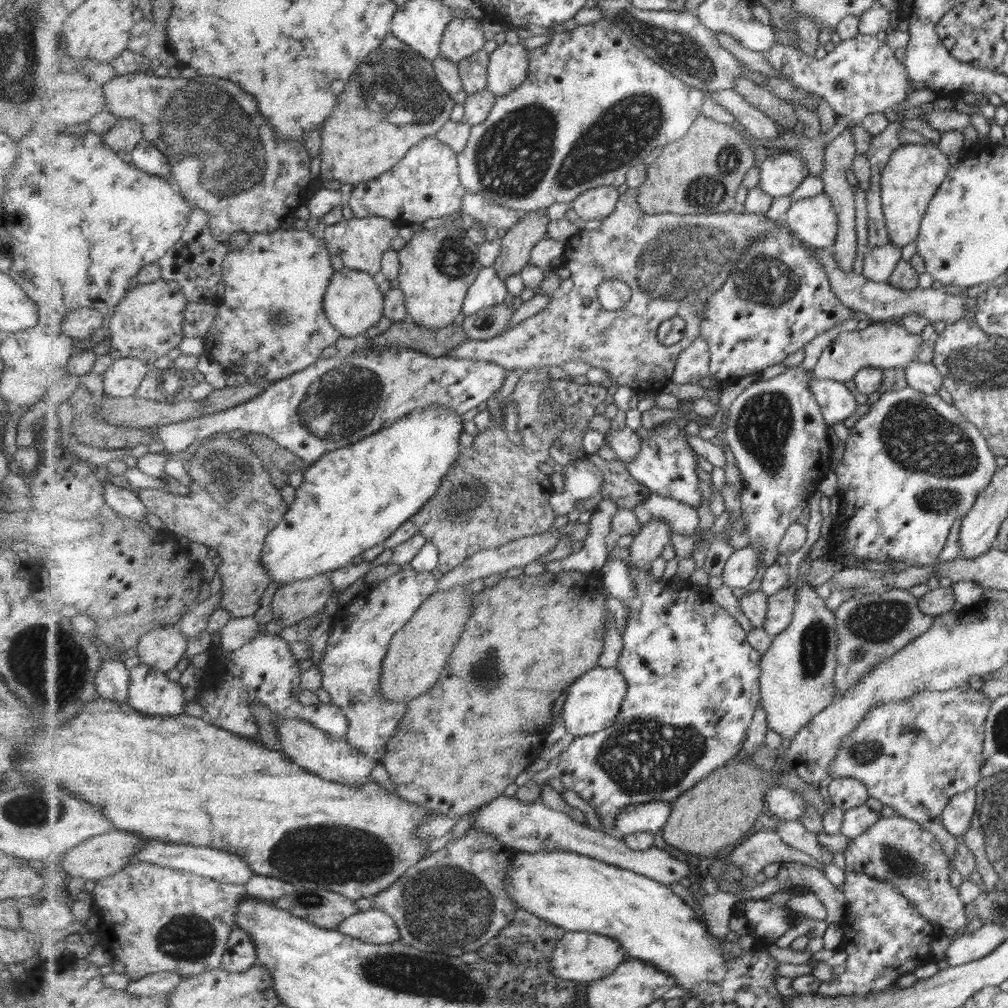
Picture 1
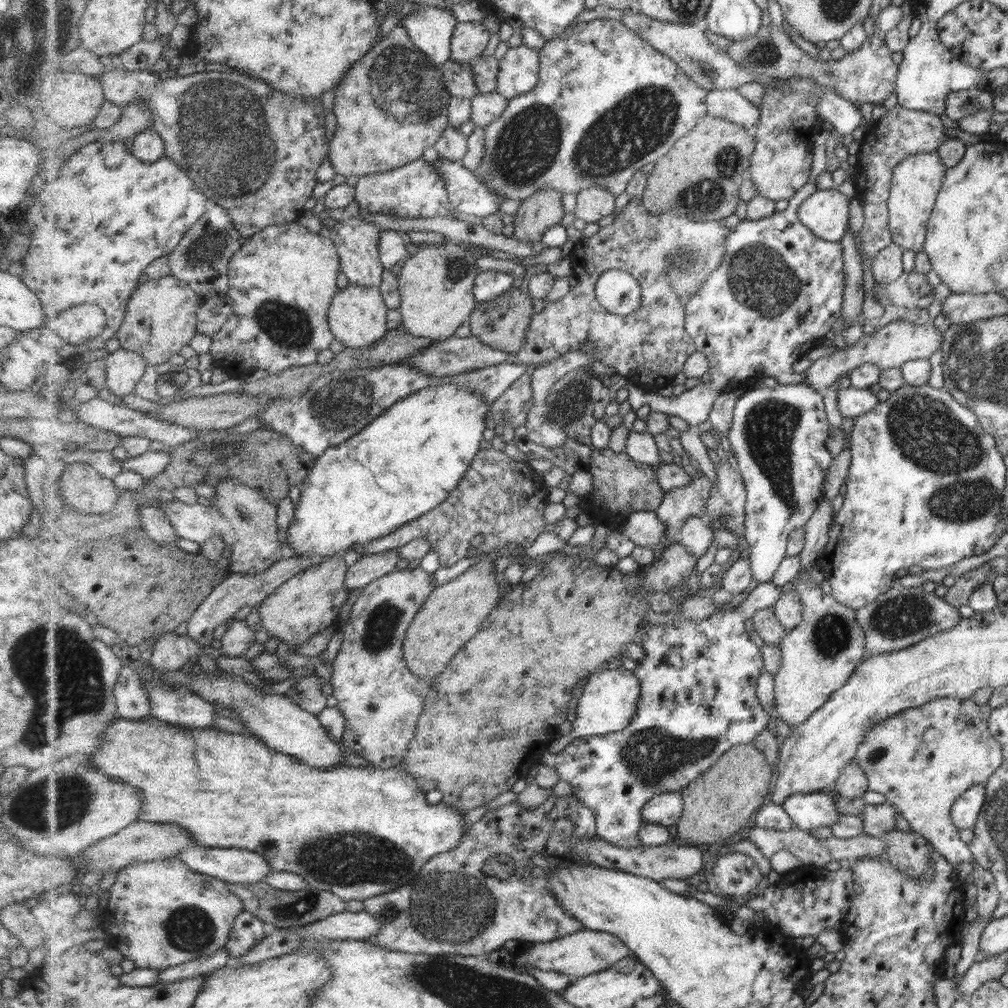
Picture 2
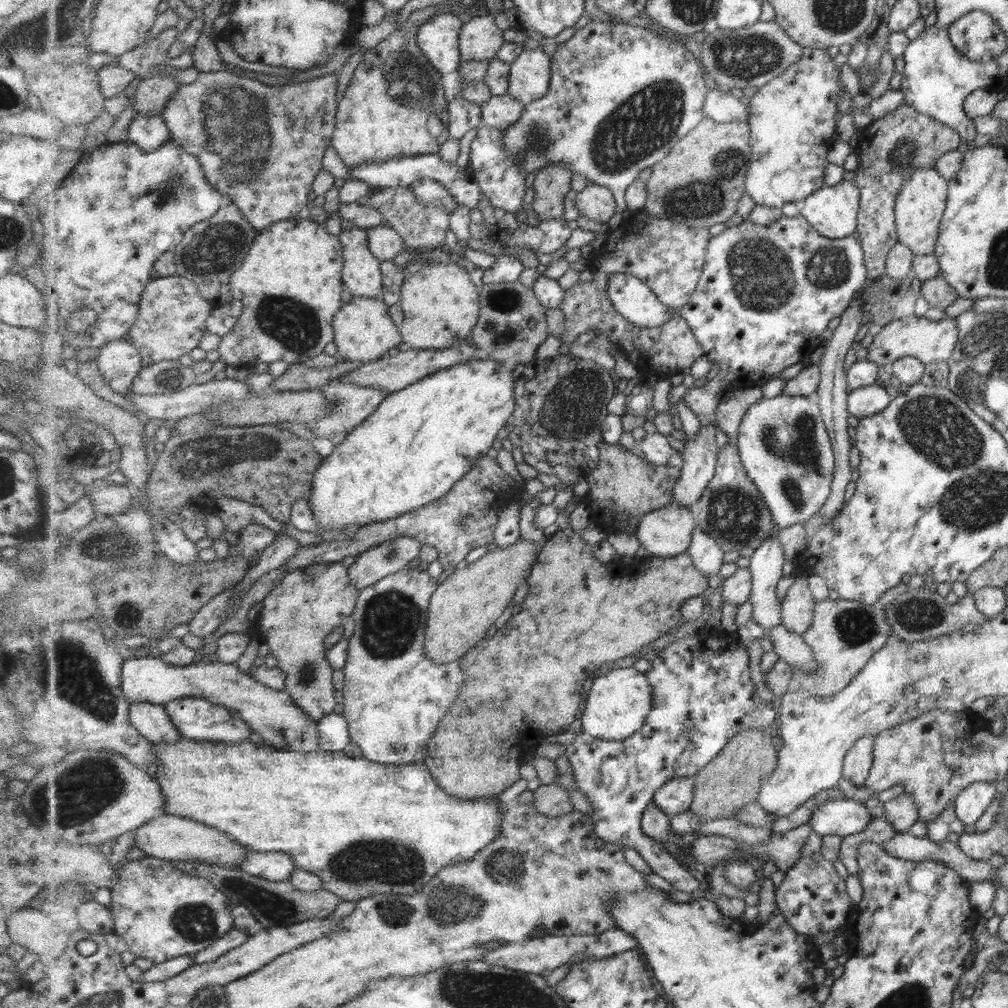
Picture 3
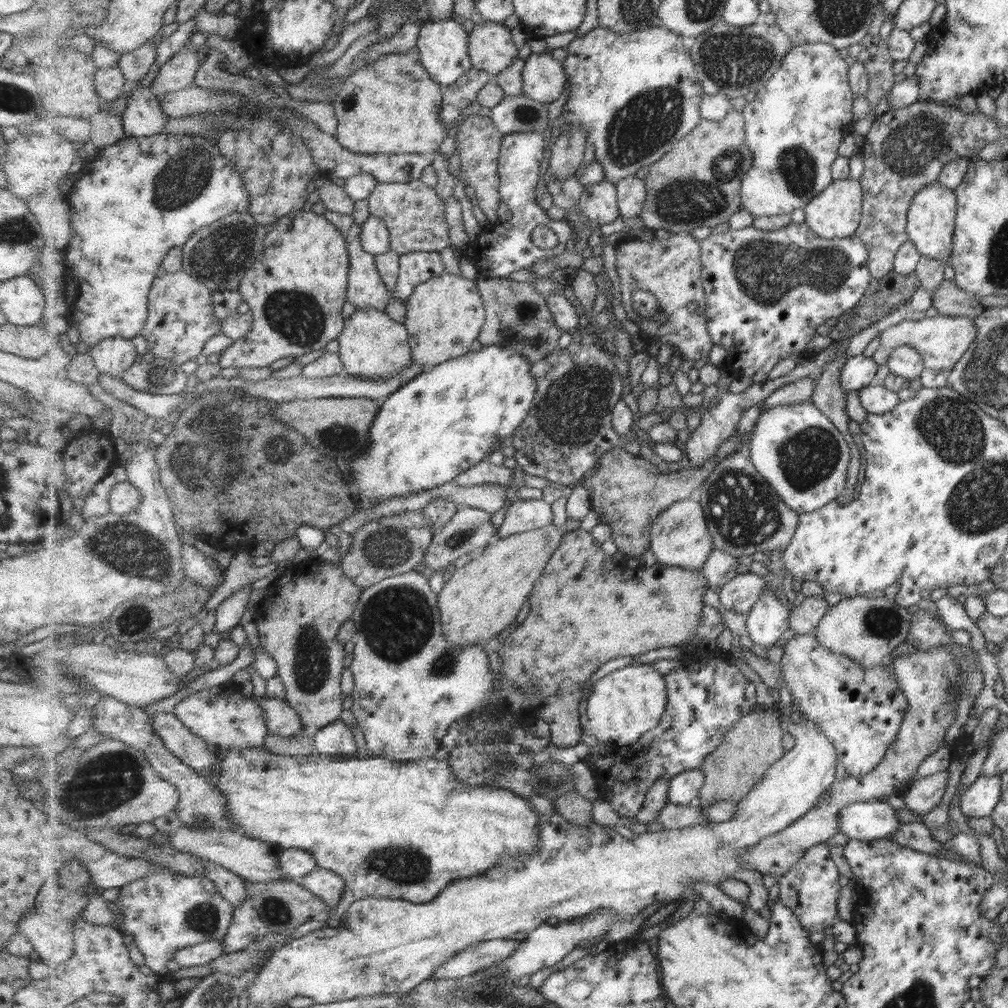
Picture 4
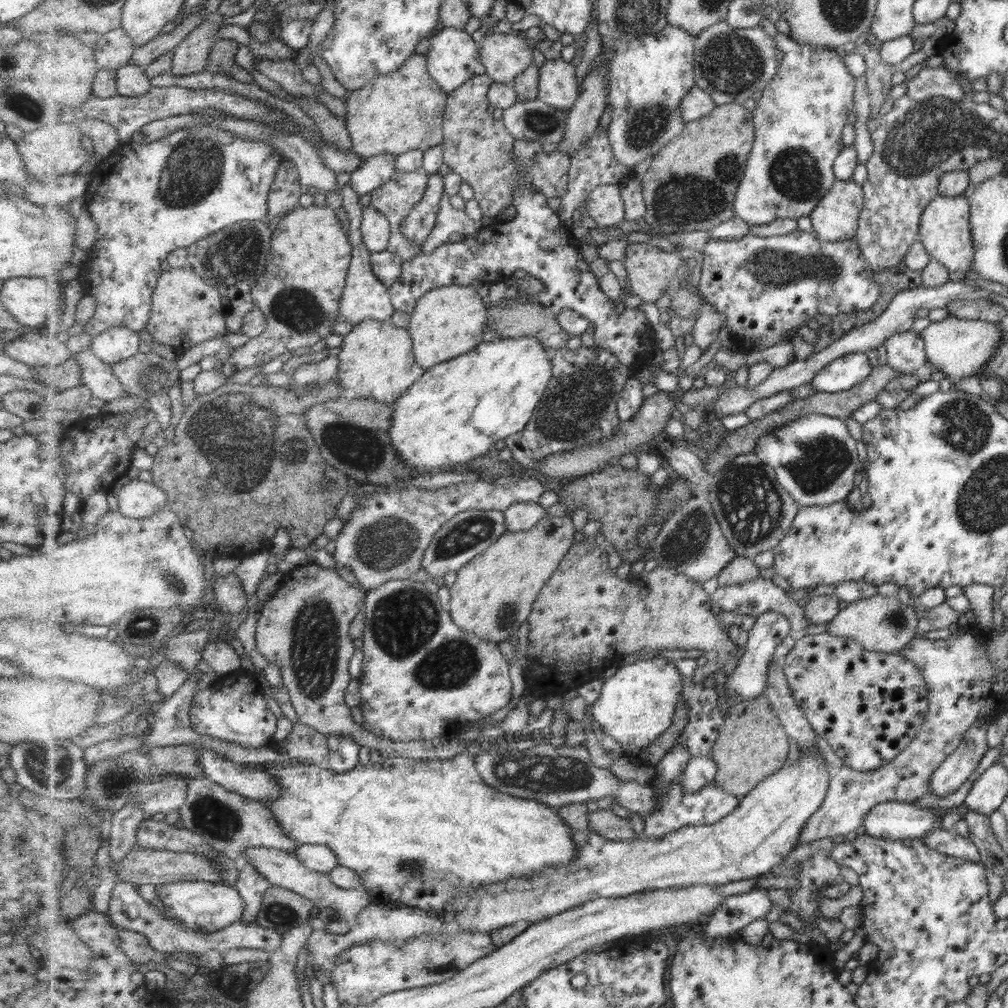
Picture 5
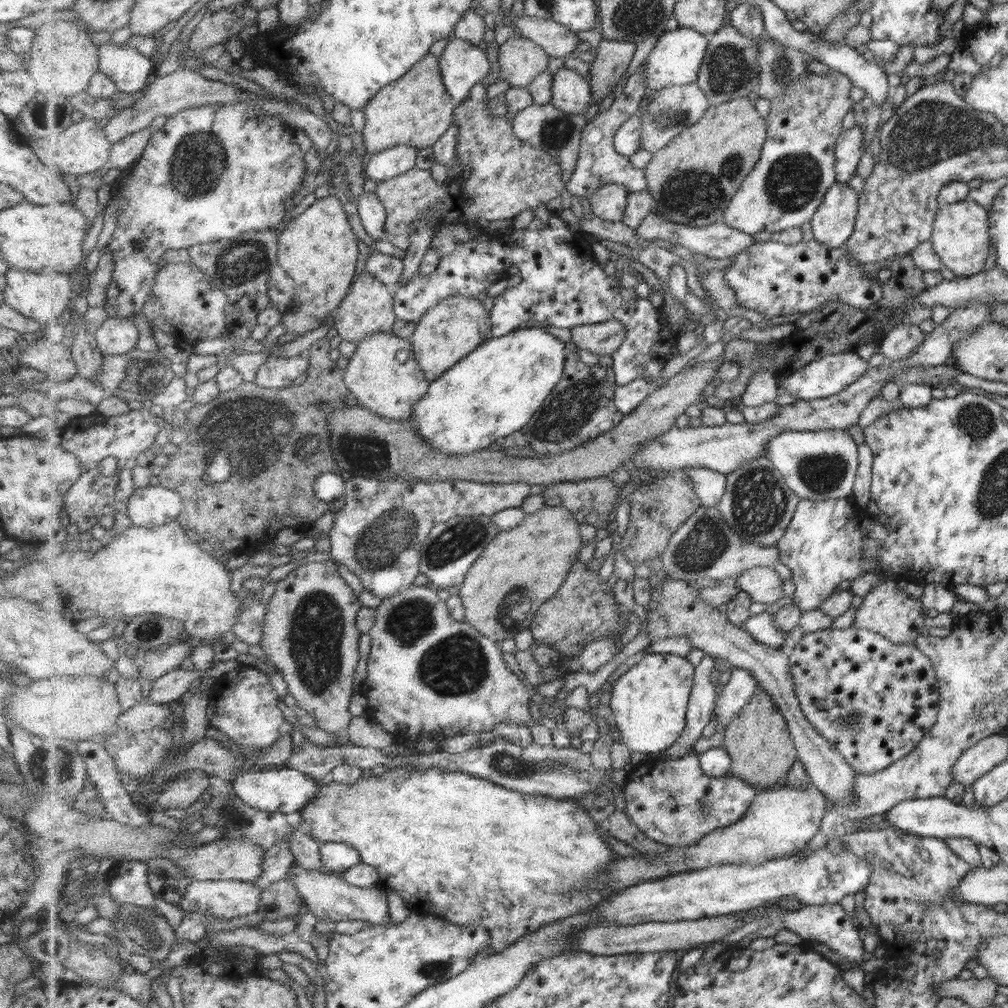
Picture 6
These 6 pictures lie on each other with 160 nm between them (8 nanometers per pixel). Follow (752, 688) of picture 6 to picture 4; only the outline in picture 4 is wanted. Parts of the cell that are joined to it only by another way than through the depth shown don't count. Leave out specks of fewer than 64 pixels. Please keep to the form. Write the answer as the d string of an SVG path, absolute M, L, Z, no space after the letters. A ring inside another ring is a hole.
M767 587L760 599L747 614L745 626L753 643L769 650L790 629L790 609L781 604L771 587Z

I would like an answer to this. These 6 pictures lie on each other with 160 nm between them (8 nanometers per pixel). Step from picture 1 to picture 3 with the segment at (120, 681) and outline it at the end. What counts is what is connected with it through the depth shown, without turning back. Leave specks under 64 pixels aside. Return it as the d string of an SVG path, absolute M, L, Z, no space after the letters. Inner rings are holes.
M132 702L131 723L151 743L179 744L185 740L181 730L177 729L164 705L152 702Z

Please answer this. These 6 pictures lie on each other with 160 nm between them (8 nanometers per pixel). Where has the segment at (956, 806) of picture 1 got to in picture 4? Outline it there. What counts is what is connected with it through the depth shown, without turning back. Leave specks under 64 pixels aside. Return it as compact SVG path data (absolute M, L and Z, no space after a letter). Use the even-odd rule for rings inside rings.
M979 775L959 796L959 808L963 816L981 818L990 815L1000 797L1000 776Z

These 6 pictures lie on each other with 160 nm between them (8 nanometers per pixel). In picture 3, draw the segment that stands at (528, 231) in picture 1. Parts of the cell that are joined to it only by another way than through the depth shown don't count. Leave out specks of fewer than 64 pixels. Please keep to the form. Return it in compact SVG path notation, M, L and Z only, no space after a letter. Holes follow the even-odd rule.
M552 164L532 177L530 183L535 195L531 205L539 222L564 218L564 200L571 190L573 174L573 169L566 164Z

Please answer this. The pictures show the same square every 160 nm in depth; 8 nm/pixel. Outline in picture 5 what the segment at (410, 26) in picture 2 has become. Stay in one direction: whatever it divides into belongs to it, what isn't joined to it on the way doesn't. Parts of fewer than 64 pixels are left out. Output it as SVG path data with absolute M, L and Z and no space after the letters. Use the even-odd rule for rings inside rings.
M442 26L430 38L428 53L428 69L431 76L445 89L445 92L453 92L473 77L486 74L486 66L483 64L479 43L476 43L471 34L458 28Z

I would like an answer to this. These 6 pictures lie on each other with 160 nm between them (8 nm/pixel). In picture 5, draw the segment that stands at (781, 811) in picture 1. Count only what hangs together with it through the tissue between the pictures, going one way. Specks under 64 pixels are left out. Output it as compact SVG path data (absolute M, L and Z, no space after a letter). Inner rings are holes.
M885 801L877 803L871 808L864 819L861 821L863 832L869 836L886 838L886 840L904 840L919 838L926 832L932 831L935 827L939 828L941 818L933 815L932 808L917 807L913 803Z

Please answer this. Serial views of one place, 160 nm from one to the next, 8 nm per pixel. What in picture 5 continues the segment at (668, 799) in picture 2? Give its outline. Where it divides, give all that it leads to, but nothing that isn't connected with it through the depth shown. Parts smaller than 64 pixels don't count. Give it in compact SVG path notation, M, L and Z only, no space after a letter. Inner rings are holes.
M695 756L687 765L687 770L685 770L682 776L683 789L687 794L693 794L695 792L700 792L700 790L713 785L717 774L719 772L719 767L715 760L711 756Z

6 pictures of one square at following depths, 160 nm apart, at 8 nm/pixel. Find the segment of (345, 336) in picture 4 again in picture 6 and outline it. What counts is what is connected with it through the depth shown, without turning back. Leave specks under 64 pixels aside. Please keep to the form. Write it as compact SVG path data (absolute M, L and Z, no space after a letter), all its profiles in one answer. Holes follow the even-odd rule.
M393 333L364 336L345 369L345 383L361 405L385 418L411 419L416 404L427 394L431 382L416 359L412 343Z

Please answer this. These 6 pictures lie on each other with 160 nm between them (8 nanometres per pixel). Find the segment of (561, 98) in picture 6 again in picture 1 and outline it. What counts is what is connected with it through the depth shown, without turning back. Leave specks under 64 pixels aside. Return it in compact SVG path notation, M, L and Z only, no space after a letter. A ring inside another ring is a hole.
M523 42L502 43L490 54L488 89L503 96L525 82L529 72L530 51Z

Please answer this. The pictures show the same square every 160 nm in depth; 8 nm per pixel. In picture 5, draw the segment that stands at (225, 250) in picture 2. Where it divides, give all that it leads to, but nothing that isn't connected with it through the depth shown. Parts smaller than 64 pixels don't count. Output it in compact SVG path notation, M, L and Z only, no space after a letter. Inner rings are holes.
M266 221L238 222L188 248L189 266L197 275L205 276L209 285L220 290L225 304L225 320L231 333L239 332L245 316L256 309L255 300L251 298L251 284L260 282L265 265L273 259L273 231Z

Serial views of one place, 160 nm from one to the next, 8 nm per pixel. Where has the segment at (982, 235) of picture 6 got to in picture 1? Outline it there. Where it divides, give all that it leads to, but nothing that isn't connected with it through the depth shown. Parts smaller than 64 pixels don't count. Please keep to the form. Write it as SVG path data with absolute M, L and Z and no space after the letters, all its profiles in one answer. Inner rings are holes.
M901 145L888 156L880 172L880 203L889 242L897 247L916 240L923 211L949 170L947 156L936 146Z

